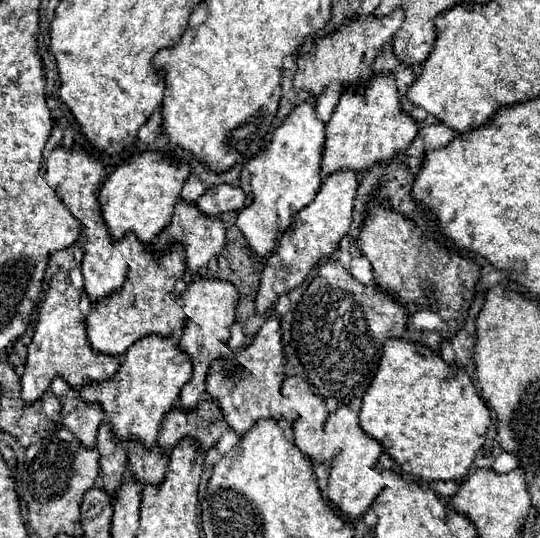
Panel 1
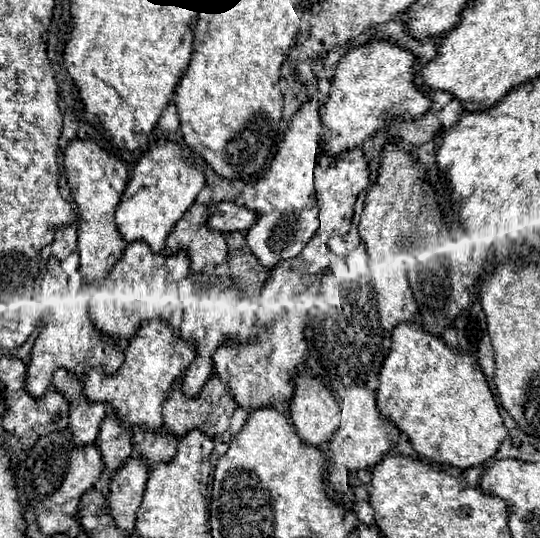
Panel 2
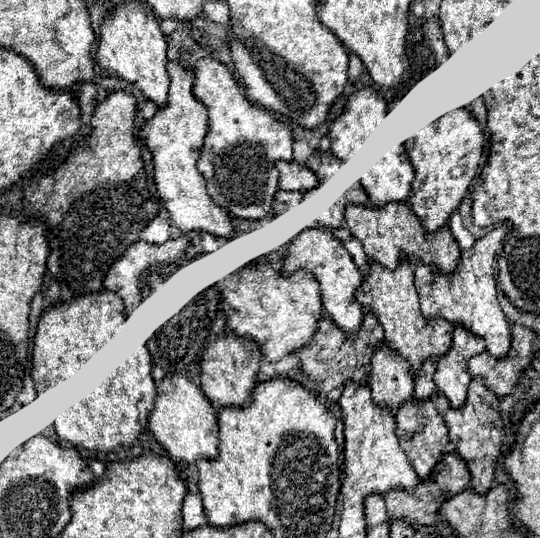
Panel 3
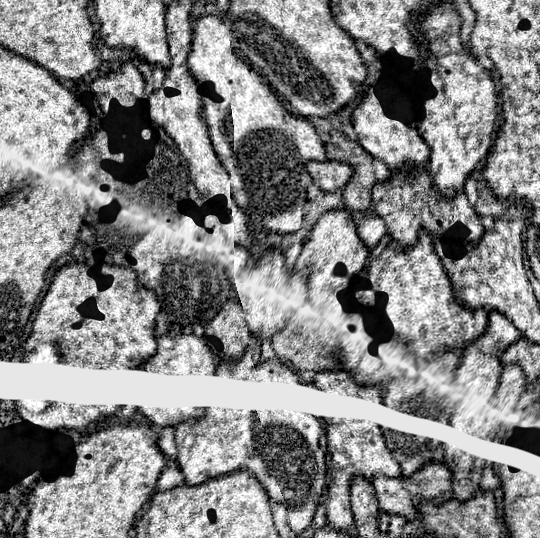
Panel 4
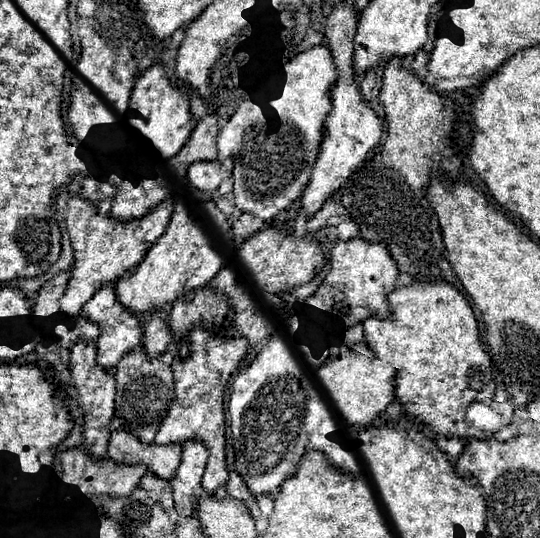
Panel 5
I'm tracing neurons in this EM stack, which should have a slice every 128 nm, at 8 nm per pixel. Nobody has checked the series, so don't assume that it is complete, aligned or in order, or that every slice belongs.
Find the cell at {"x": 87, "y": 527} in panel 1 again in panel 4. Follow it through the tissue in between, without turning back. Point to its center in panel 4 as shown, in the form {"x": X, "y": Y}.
{"x": 399, "y": 496}

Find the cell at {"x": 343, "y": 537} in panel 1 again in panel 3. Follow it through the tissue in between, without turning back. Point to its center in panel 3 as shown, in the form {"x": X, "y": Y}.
{"x": 276, "y": 463}

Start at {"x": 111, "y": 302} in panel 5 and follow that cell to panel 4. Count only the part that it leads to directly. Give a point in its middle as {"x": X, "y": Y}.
{"x": 480, "y": 365}

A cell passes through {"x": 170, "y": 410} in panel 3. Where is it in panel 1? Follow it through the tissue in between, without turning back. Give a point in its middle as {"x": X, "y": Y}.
{"x": 357, "y": 475}

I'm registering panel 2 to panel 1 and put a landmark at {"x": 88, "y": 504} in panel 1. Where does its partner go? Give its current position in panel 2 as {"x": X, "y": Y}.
{"x": 85, "y": 516}

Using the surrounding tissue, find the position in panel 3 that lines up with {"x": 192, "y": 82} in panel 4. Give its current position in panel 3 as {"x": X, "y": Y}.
{"x": 187, "y": 107}

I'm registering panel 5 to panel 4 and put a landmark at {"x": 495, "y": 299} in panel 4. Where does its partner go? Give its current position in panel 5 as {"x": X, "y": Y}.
{"x": 103, "y": 289}

